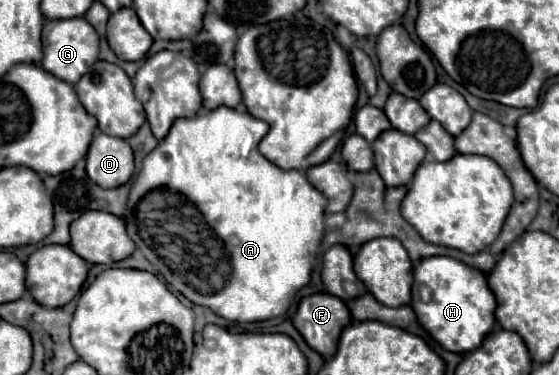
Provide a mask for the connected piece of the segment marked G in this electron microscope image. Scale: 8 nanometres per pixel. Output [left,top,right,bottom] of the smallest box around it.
[42,17,98,83]

